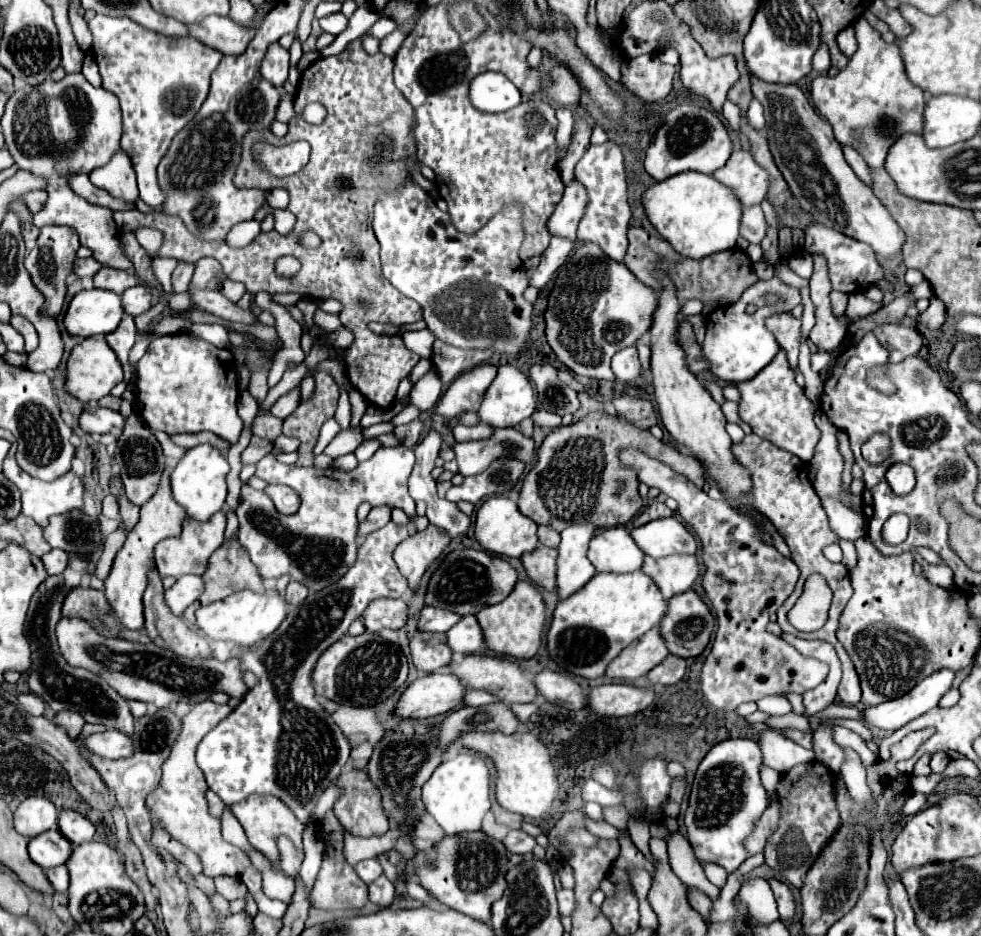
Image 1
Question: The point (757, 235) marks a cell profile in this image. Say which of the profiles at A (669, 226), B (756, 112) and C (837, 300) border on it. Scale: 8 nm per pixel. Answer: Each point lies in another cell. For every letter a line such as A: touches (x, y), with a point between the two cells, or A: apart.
A: touches (740, 221)
B: apart
C: apart

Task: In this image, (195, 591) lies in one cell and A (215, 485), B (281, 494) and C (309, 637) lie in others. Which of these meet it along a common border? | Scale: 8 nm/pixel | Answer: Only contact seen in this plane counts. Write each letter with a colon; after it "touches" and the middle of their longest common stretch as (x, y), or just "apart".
A: apart
B: apart
C: apart

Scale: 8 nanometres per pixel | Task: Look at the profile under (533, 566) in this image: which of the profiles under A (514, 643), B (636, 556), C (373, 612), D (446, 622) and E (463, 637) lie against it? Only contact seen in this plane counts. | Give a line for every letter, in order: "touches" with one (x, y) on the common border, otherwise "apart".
A: touches (533, 582)
B: apart
C: apart
D: apart
E: apart

